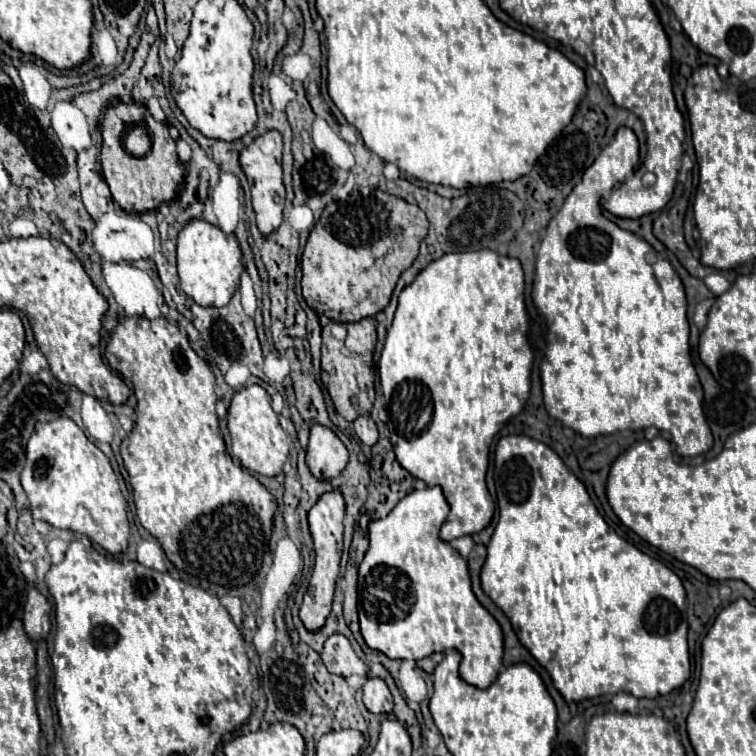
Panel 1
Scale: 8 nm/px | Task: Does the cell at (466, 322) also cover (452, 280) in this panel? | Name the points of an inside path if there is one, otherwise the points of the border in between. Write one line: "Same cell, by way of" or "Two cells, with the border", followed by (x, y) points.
Same cell, by way of (454, 295)

